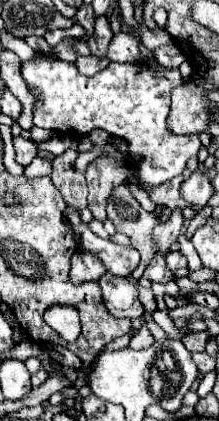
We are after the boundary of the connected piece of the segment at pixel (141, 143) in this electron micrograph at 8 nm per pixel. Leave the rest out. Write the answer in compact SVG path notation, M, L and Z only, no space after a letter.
M139 45L141 61L139 63L119 63L107 65L93 77L79 73L75 63L61 61L53 55L37 55L33 61L21 65L21 75L31 91L37 91L35 101L41 105L33 109L33 123L37 127L49 129L57 135L83 137L93 129L103 129L115 137L121 137L129 145L131 157L145 159L145 165L135 165L139 177L149 185L165 183L181 175L187 167L187 161L197 155L201 141L197 135L173 135L167 131L167 115L171 105L171 89L181 85L183 79L179 69L167 71L161 65L153 69L147 59L153 57L145 45Z

